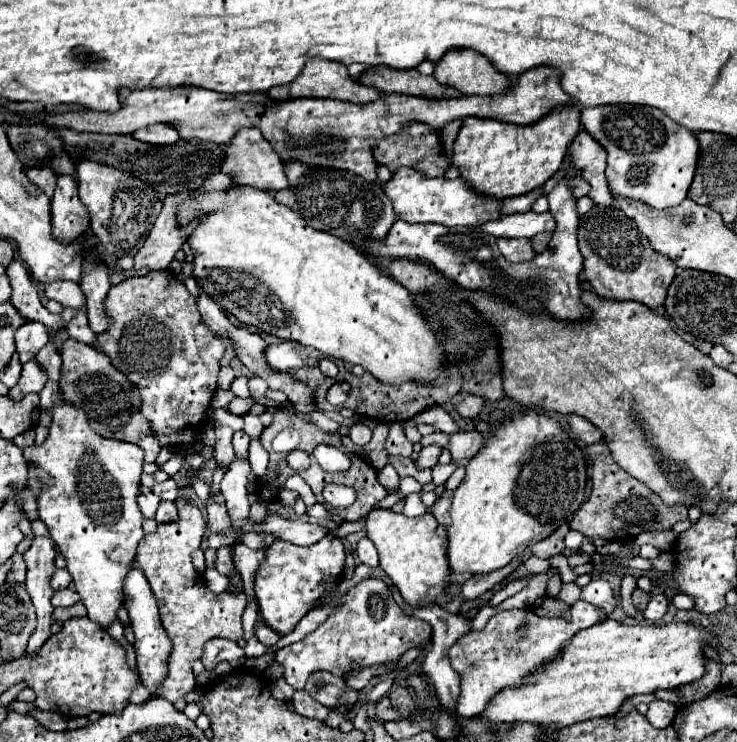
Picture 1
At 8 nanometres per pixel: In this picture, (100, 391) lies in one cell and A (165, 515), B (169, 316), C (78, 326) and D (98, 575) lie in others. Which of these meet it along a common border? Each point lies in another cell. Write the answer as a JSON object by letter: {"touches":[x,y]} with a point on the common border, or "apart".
{"A":"apart","B":{"touches":[139,394]},"C":{"touches":[83,342]},"D":{"touches":[97,431]}}

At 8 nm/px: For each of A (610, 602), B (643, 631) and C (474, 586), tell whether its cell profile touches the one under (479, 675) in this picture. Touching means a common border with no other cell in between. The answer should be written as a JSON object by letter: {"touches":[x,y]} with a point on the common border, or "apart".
{"A":{"touches":[593,605]},"B":{"touches":[538,666]},"C":"apart"}

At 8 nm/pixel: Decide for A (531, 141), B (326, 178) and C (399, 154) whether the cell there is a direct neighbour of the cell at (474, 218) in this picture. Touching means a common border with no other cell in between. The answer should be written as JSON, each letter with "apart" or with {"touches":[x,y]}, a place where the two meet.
{"A":{"touches":[476,191]},"B":{"touches":[390,201]},"C":{"touches":[418,171]}}

